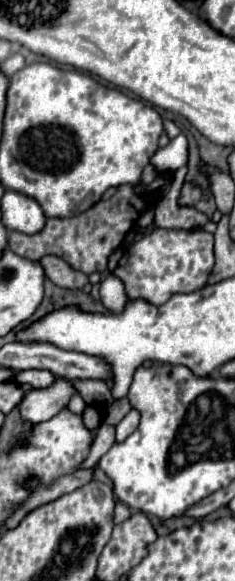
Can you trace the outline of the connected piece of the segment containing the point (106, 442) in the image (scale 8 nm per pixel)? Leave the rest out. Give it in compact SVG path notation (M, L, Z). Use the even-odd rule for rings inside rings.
M101 424L95 432L95 440L91 446L91 454L87 456L87 460L81 464L81 468L91 468L99 462L99 458L115 444L115 428L109 424Z

